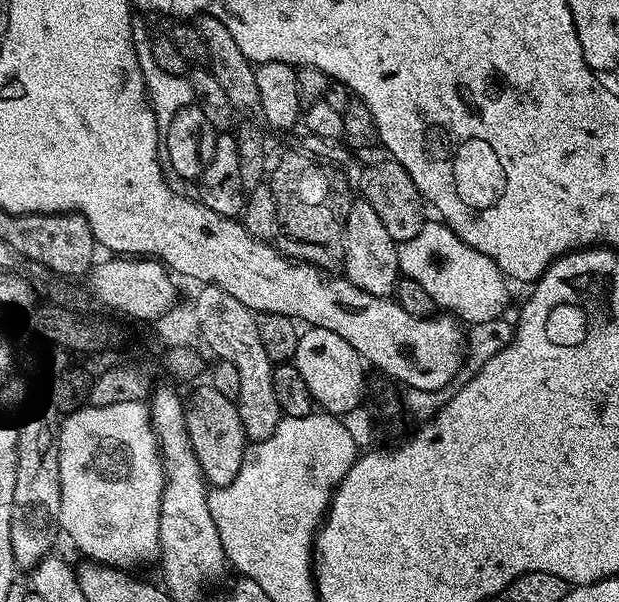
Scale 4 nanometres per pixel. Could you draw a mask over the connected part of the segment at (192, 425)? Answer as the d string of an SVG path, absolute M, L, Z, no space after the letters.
M203 384L192 392L191 398L188 397L184 414L187 435L202 468L204 481L216 489L227 486L240 471L249 444L244 425L241 424L238 405L232 399L222 396L211 385Z

